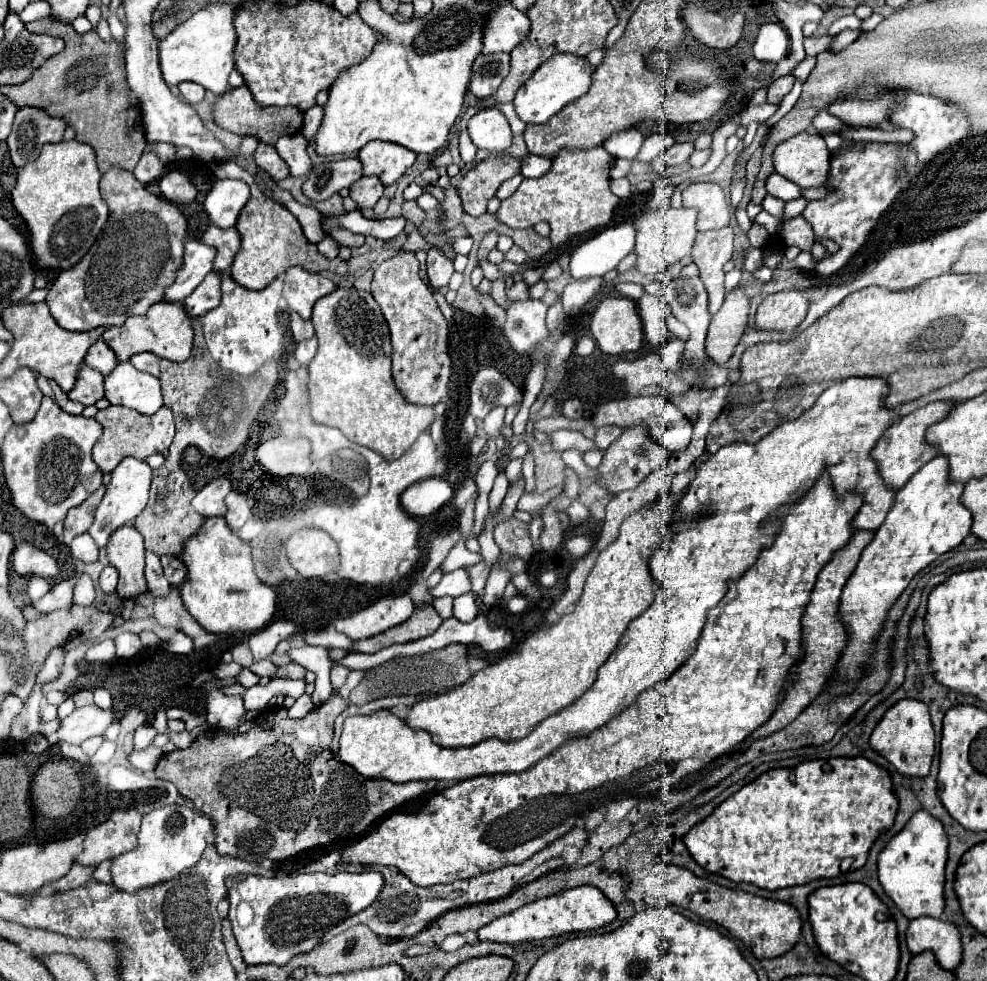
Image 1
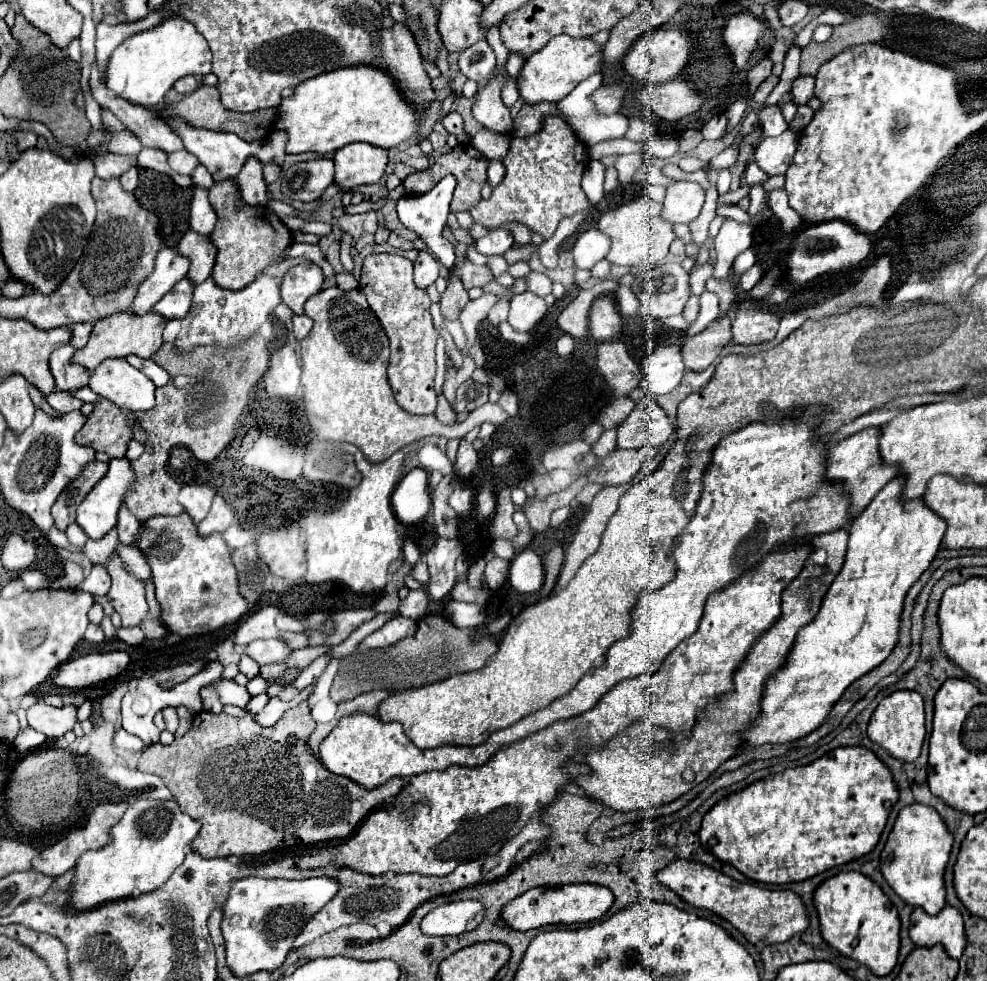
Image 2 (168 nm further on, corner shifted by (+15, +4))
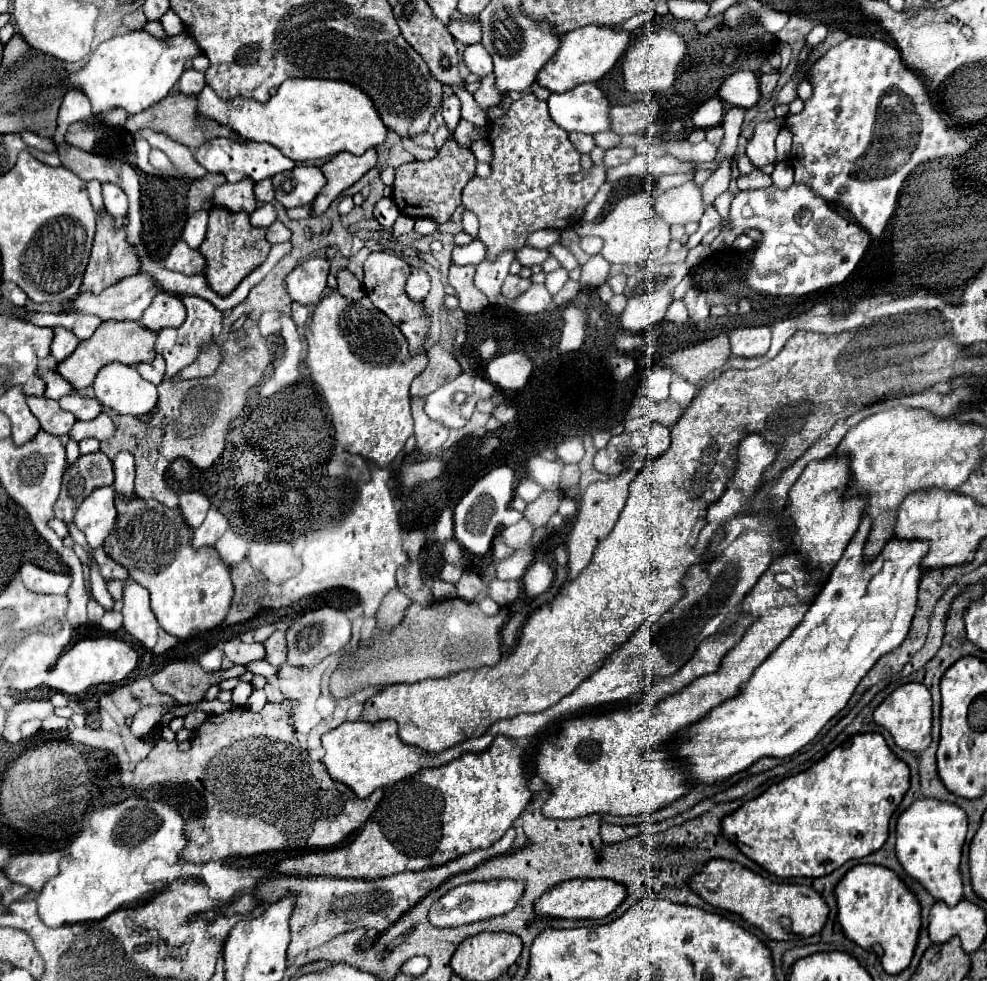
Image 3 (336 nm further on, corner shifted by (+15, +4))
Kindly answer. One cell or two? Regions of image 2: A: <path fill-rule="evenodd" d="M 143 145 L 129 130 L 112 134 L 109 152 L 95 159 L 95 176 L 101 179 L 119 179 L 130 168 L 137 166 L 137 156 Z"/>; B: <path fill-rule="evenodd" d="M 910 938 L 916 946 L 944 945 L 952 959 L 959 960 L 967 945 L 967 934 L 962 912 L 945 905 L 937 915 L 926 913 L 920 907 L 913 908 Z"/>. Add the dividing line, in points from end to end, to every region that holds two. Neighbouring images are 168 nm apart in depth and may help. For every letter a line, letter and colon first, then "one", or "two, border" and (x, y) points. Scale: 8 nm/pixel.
A: two, border (108, 152), (134, 154), (136, 156)
B: one

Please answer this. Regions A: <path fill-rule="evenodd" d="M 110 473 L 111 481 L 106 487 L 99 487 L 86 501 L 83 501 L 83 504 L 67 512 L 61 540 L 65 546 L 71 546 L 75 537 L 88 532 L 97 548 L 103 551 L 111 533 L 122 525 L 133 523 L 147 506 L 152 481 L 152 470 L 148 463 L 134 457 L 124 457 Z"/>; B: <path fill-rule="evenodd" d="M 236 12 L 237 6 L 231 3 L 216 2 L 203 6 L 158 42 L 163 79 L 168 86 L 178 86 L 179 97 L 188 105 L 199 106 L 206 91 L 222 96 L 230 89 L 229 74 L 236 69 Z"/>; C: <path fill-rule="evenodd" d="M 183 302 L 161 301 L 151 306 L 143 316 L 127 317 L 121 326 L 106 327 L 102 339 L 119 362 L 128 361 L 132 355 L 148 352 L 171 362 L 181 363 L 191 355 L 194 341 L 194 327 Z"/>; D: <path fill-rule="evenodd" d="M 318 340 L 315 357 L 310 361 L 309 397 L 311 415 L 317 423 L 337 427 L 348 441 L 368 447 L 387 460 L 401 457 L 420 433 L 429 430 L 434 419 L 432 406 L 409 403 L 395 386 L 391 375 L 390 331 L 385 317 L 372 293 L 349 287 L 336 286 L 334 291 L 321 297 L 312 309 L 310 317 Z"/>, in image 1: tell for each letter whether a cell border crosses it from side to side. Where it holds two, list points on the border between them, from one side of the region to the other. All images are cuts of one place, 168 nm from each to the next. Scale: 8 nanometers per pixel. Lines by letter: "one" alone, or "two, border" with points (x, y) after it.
A: two, border (106, 487), (94, 509), (88, 531)
B: two, border (177, 85), (180, 82), (192, 81), (200, 84), (206, 90)
C: one
D: one

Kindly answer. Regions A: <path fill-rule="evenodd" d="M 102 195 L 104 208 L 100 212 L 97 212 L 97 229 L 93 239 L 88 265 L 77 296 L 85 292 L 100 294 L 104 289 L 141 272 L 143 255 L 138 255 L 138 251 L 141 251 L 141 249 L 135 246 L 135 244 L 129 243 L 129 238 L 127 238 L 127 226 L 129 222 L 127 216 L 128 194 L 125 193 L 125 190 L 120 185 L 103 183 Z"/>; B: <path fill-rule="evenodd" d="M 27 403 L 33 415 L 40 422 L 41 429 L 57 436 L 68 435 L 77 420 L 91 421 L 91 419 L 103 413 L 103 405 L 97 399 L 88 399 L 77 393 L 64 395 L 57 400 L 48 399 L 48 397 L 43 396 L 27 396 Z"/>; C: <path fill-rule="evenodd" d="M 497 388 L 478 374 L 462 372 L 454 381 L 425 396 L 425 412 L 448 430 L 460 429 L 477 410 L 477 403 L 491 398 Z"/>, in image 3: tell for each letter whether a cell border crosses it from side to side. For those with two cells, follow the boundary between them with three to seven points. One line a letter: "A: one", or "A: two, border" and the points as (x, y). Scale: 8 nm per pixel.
A: two, border (104, 206), (117, 227), (122, 223), (122, 218), (126, 216)
B: two, border (57, 399), (58, 405), (77, 419)
C: one

